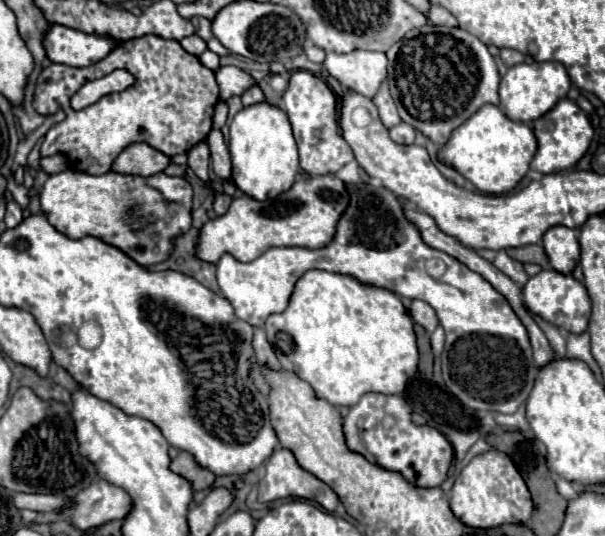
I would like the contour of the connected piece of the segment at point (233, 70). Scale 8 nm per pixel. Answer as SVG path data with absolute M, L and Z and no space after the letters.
M219 66L219 68L223 68L219 78L219 88L223 98L241 96L251 84L255 84L255 80L237 66Z

